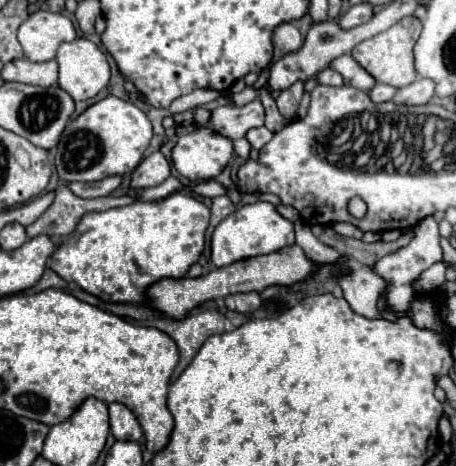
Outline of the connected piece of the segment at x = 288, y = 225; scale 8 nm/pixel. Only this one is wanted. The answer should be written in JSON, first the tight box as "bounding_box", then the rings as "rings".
{"bounding_box":[210,202,294,266],"rings":[[[256,202],[240,206],[234,214],[226,216],[212,232],[210,240],[210,260],[214,266],[228,266],[234,260],[244,260],[250,256],[260,256],[266,252],[274,252],[286,244],[294,242],[294,226],[290,220],[282,218],[274,204]]]}

